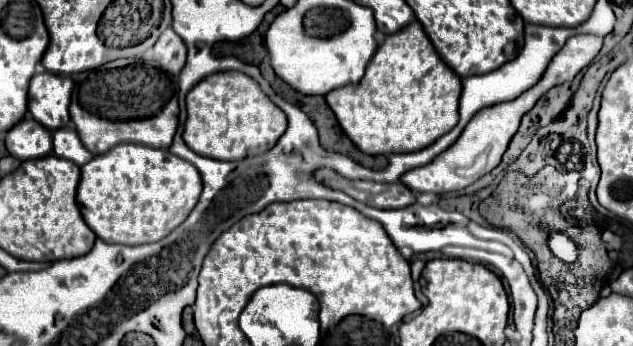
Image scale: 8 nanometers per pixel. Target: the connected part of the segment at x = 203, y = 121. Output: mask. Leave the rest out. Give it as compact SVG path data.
M217 72L201 80L187 94L187 122L183 140L201 154L215 160L243 160L269 152L287 130L287 116L277 108L253 78L243 72Z

